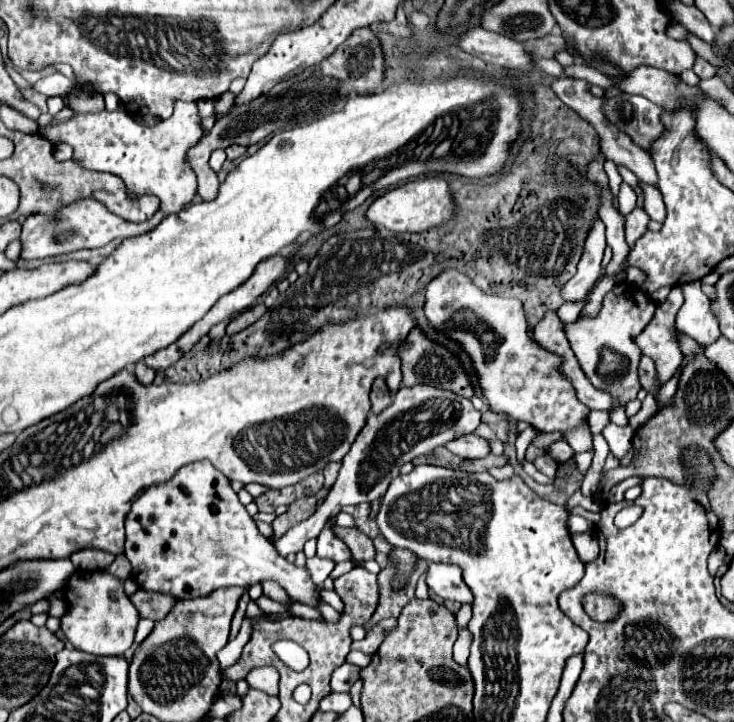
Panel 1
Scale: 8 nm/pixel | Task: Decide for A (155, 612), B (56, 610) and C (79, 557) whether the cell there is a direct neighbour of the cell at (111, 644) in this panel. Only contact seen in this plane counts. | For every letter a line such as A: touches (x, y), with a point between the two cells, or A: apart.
A: touches (134, 607)
B: touches (66, 609)
C: touches (90, 570)

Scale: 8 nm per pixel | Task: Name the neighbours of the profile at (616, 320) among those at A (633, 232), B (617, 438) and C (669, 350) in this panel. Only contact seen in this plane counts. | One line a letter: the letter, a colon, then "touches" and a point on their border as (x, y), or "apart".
A: apart
B: touches (619, 425)
C: touches (642, 330)

